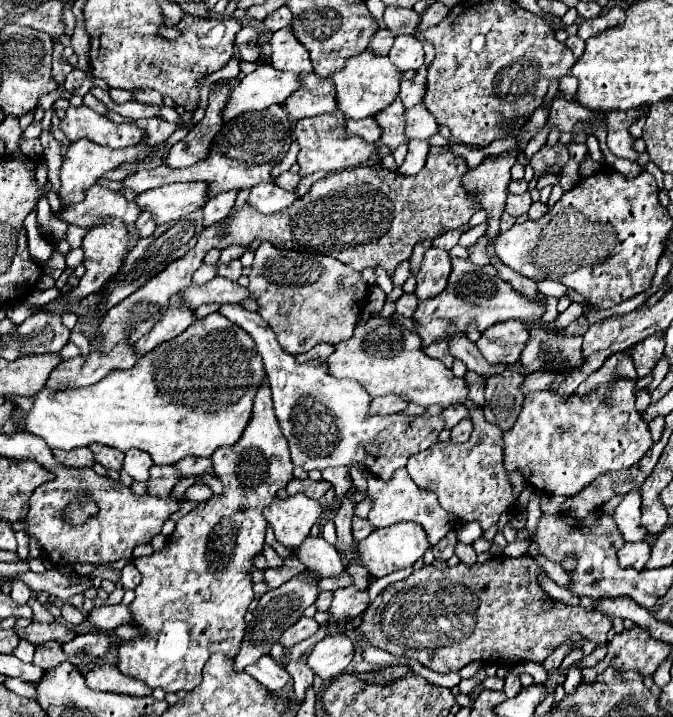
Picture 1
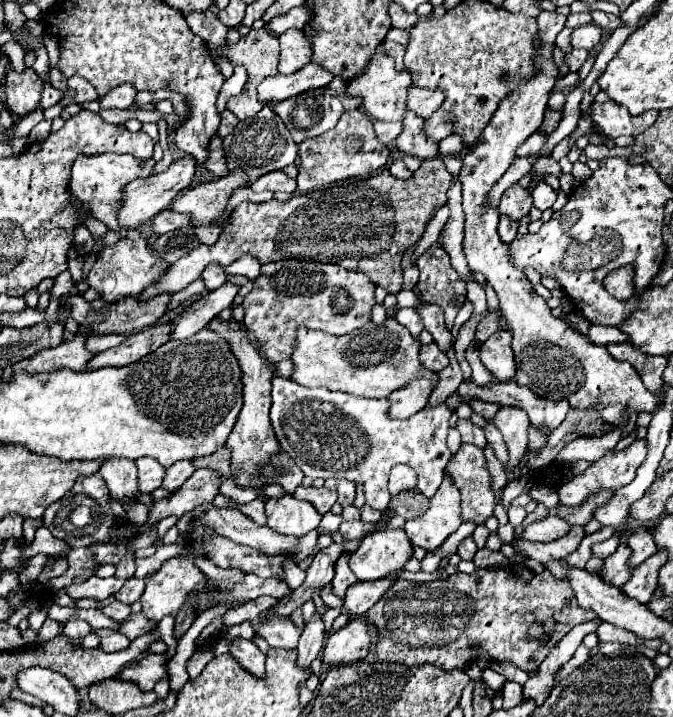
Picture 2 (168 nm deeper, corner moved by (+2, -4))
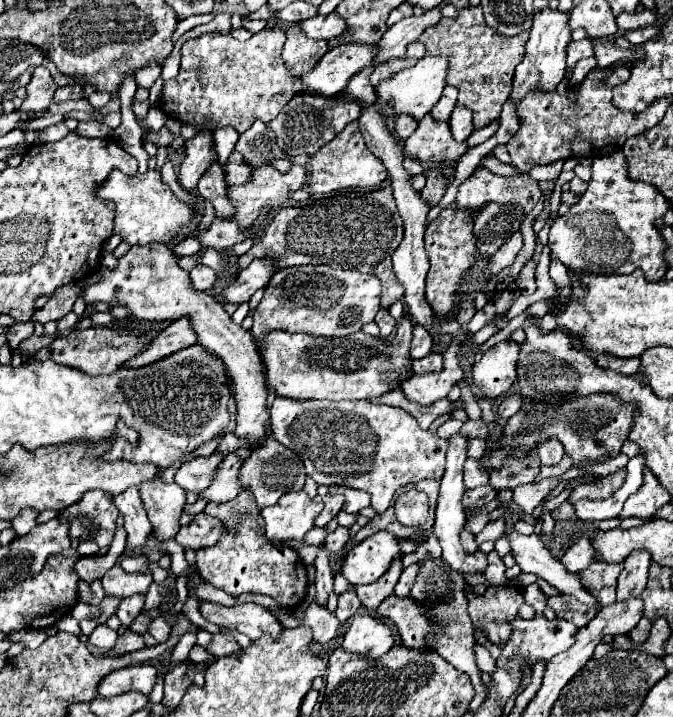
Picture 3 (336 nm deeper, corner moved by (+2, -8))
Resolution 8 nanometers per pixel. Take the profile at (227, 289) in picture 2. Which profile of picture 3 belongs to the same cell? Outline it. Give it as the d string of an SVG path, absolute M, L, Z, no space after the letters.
M253 260L245 270L239 272L235 282L221 292L223 300L233 302L233 304L247 302L255 290L265 288L265 284L269 282L269 276L273 276L273 272L275 272L275 268L273 268L273 264L269 264L269 260Z

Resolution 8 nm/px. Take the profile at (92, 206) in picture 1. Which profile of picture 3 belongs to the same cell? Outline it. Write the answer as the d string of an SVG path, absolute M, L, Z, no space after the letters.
M201 132L195 138L185 142L185 158L179 168L179 186L187 192L191 192L197 186L197 180L203 176L205 168L209 166L209 160L215 156L213 150L213 134Z

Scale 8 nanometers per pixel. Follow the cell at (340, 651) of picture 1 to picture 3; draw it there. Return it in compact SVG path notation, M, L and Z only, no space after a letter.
M357 614L351 620L349 630L343 636L341 648L345 648L347 652L353 652L353 654L359 654L367 660L377 660L393 644L395 644L395 636L385 622L381 622L369 614Z

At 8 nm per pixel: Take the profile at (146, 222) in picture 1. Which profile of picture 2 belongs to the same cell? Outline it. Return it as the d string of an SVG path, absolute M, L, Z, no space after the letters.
M163 210L153 218L153 232L157 232L157 234L165 234L165 232L171 232L171 230L177 230L183 226L193 226L189 216L173 212L173 210Z

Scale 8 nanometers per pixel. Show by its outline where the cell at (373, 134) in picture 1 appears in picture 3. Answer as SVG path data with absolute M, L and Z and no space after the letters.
M397 116L395 120L395 134L397 138L405 140L413 134L413 128L417 128L417 120L413 120L411 116Z

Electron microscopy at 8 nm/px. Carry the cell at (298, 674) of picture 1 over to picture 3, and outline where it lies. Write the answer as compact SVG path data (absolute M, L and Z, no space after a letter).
M325 548L317 554L315 558L315 568L317 568L317 578L315 578L315 588L317 588L317 604L325 606L329 594L333 592L333 572L331 572L331 562L329 562L329 552Z

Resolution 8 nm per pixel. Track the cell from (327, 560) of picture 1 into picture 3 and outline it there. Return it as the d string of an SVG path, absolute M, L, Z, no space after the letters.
M205 512L193 516L193 520L179 528L175 540L183 548L207 548L217 544L225 534L225 524L221 520L215 520L213 516L207 516Z

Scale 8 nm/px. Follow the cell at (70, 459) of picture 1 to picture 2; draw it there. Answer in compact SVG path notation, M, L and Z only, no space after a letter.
M93 474L93 476L85 476L85 478L77 478L73 490L67 492L65 498L53 502L45 514L45 528L49 528L49 532L67 542L71 548L83 548L83 546L91 546L91 544L99 544L109 540L109 528L113 528L113 510L109 506L109 490L105 480L101 478L101 474Z

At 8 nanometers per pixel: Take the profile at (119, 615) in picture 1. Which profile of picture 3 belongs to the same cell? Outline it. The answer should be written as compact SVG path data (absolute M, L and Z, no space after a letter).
M157 616L157 618L153 618L151 620L151 624L149 624L149 634L159 642L159 640L167 640L167 636L169 636L169 622L163 618L163 616Z

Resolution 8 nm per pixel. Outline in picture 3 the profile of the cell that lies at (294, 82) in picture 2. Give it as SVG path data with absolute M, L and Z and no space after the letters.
M341 44L329 50L307 74L299 76L307 92L335 96L345 90L347 80L371 64L375 46Z

